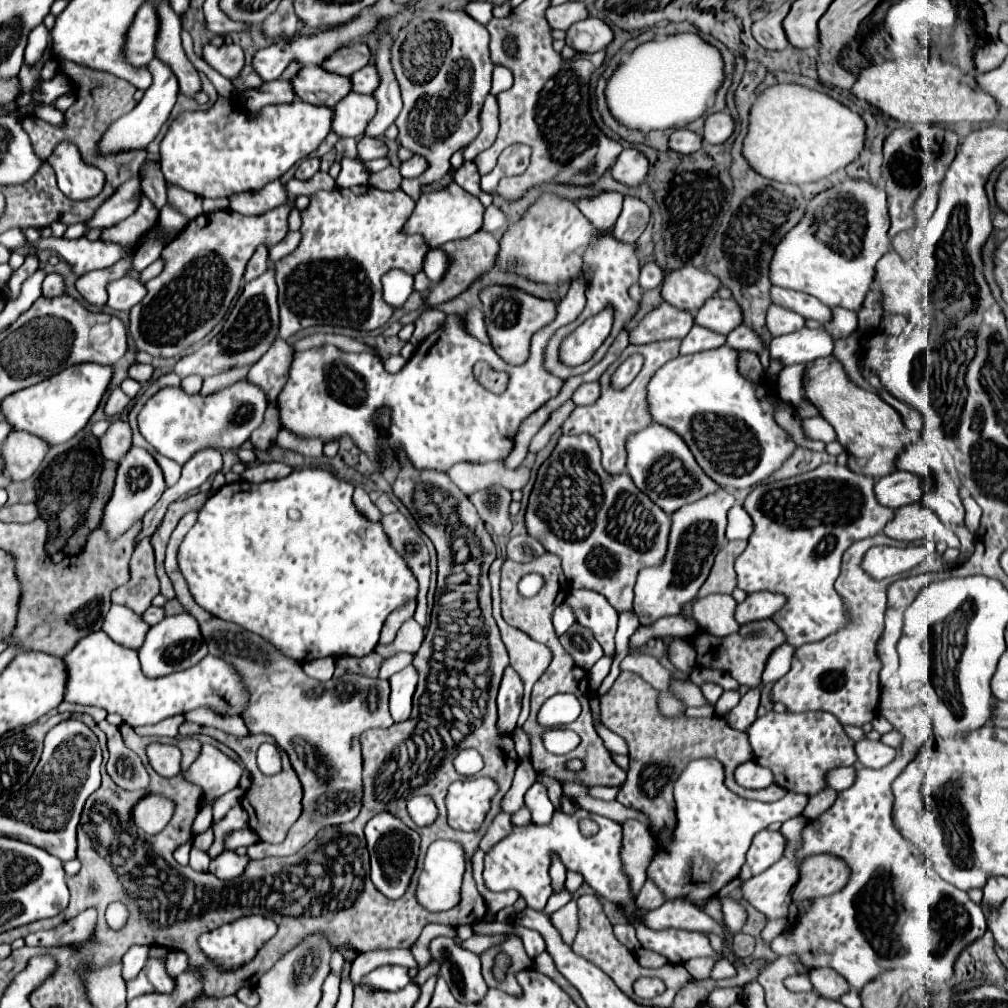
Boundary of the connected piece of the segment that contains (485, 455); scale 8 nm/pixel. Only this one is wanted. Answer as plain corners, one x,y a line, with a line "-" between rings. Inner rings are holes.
581,274
575,282
571,282
565,298
557,304
555,320
533,335
531,352
523,366
505,364
491,346
485,346
477,338
469,336
463,316
455,314
447,316
445,324
419,344
413,358
397,374
387,374
381,360
373,354
349,354
331,344
295,352
289,378
283,386
283,416
279,416
281,426
291,432
349,434
353,442
371,458
371,462
377,464
381,456
377,450
379,432
373,424
373,412
383,404
389,404
393,408
389,446
395,462
401,448
419,470
433,468
447,472
461,460
489,462
505,458
513,448
513,436
517,434
521,420
559,392
563,380
551,376
543,368
543,350
551,334
559,326
573,322
583,306
585,280
-
477,360
499,364
501,370
509,372
511,380
507,392
501,396
491,394
473,378
471,368

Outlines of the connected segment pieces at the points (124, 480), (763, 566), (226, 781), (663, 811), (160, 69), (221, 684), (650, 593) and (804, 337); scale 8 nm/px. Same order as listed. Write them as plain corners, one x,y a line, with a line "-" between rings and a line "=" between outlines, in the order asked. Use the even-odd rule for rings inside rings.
133,446
125,454
125,458
119,462
113,494
103,508
103,518
101,518
99,526
105,530
107,538
113,542
115,538
119,538
119,534
125,534
125,530
129,530
131,524
135,524
139,518
145,516
147,510
151,510
155,506
155,502
161,498
163,490
165,490
165,480
163,480
161,468
153,460
153,456
147,450
=
823,464
795,478
757,484
743,500
741,506
753,520
753,534
749,536
749,546
745,548
745,552
735,560
735,572
739,578
737,588
745,590
747,594
775,592
787,598
783,610
771,616
771,620
783,630
787,644
799,648
803,644
817,642
843,628
845,624
843,600
833,588
833,582
839,576
841,556
853,542
879,534
883,526
893,518
893,510
883,508
875,500
873,484
875,484
873,478
855,474
847,466
=
203,744
199,758
183,772
183,776
201,786
203,794
211,800
239,786
241,774
243,768
211,744
=
621,672
615,680
615,686
599,698
601,702
601,720
611,732
619,734
629,744
629,808
645,812
651,820
649,832
663,842
669,840
671,830
675,826
675,804
673,804
673,784
683,768
697,758
713,756
721,760
725,766
725,784
743,798
759,800
759,802
775,802
781,800
787,790
773,783
765,790
747,790
741,788
735,778
735,766
743,764
745,760
753,760
753,750
749,746
747,734
733,730
727,722
711,722
711,718
687,718
679,714
675,718
667,718
659,712
657,706
657,690
645,682
641,677
631,672
=
153,60
151,64
145,64
145,66
153,74
153,84
149,86
149,90
145,90
141,102
129,114
117,118
111,124
111,128
105,130
103,138
97,144
97,154
99,156
121,154
121,152
131,152
131,150
145,150
149,146
149,142
159,134
161,126
167,122
167,118
171,114
171,108
177,100
177,92
179,92
177,78
171,72
171,68
167,64
163,64
161,60
=
93,632
79,640
75,648
63,656
63,664
67,666
67,690
65,700
83,704
83,706
99,706
107,712
115,712
129,726
145,726
157,724
169,716
185,714
189,710
209,706
215,712
241,714
245,706
245,692
241,686
241,678
227,662
221,658
207,656
195,666
167,674
163,678
145,678
139,666
137,652
115,644
107,634
=
719,488
715,494
681,506
671,514
673,526
669,536
669,550
661,566
644,568
637,576
634,586
633,610
639,617
641,626
651,626
655,620
671,614
679,614
687,602
691,602
701,584
707,580
709,570
717,552
725,546
725,526
727,512
735,504
735,498
725,488
=
803,328
795,334
777,336
769,342
769,358
779,360
781,366
803,364
833,352
833,338
825,328

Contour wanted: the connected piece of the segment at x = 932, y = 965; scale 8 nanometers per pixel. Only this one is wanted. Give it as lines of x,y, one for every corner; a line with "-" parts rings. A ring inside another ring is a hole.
907,756
895,758
887,766
875,768
859,768
855,782
851,788
837,794
835,804
825,810
815,820
807,822
807,828
801,834
801,846
797,850
797,860
803,862
815,854
831,854
843,858
851,870
851,878
843,890
837,890
829,896
813,898
807,914
793,924
785,934
779,934
769,946
777,956
793,956
799,966
803,968
801,974
811,972
815,968
833,968
847,978
851,988
861,990
867,982
871,982
879,972
891,968
915,968
915,970
929,970
929,974
941,982
953,976
953,964
963,948
983,936
987,930
985,916
981,904
975,904
967,892
943,882
939,874
931,868
929,860
905,842
899,830
893,824
893,792
891,784
897,774
909,764

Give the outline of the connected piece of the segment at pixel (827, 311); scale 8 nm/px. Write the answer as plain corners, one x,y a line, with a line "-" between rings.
773,286
771,288
771,302
801,314
805,320
817,320
821,326
825,326
833,318
831,308
827,308
825,304
821,304
819,300
815,300
813,296
809,296
805,292

